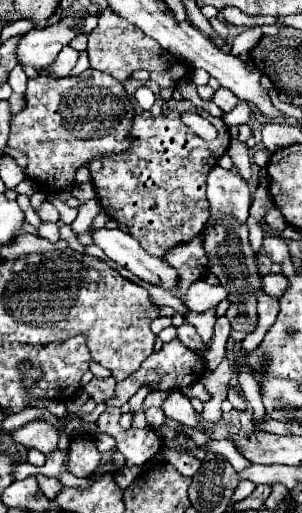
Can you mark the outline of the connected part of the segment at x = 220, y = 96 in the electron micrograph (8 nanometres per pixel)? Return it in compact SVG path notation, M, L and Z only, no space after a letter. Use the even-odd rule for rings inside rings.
M220 88L220 90L216 90L216 94L214 94L214 104L216 104L218 108L222 108L222 112L230 112L238 102L240 102L240 100L238 100L228 88Z

